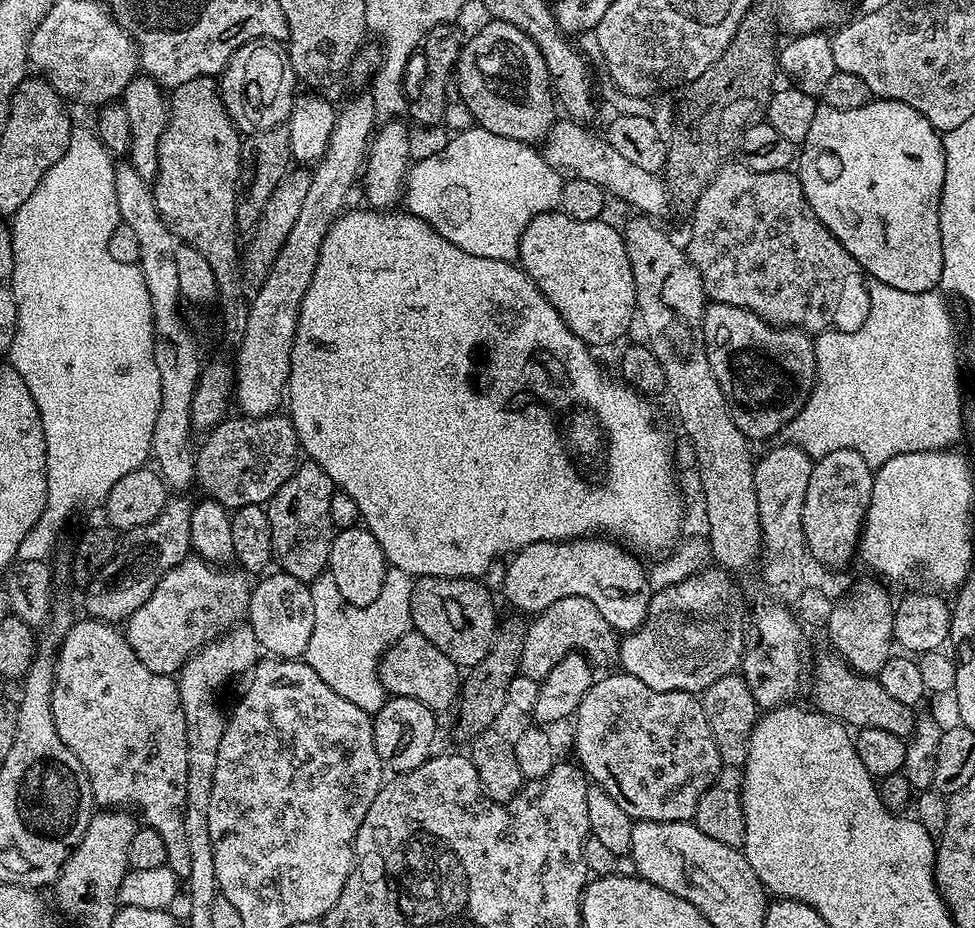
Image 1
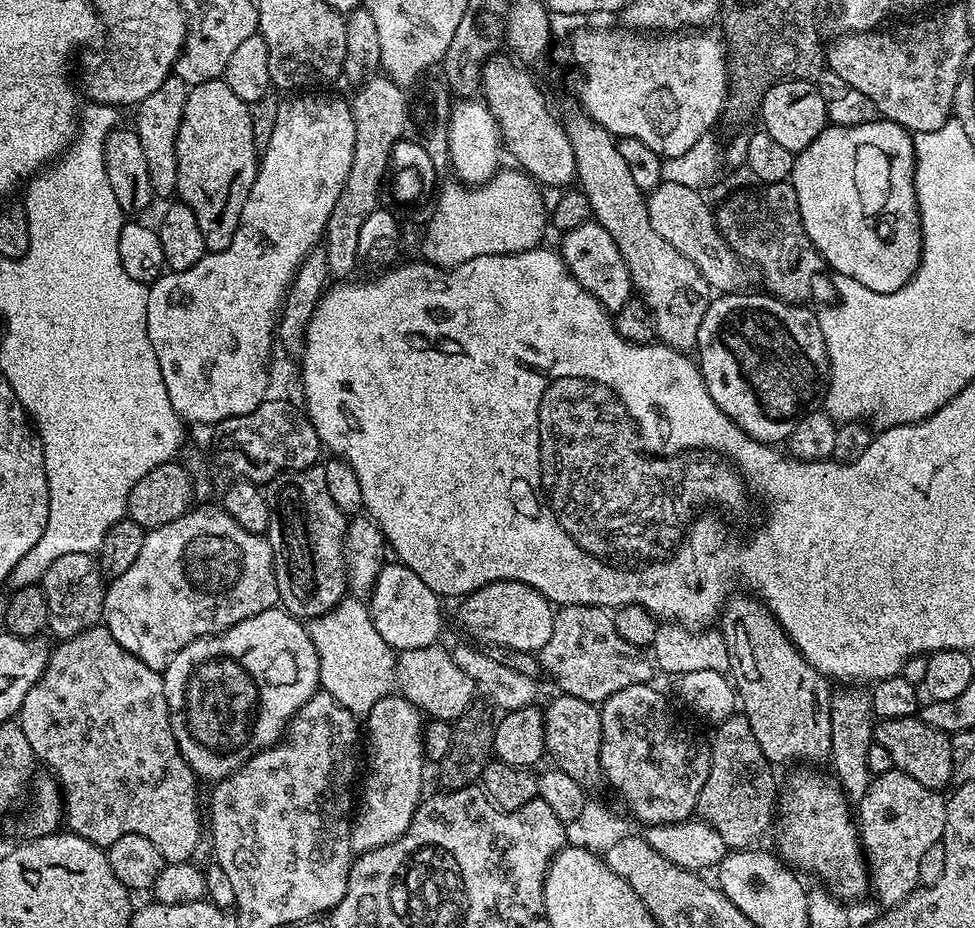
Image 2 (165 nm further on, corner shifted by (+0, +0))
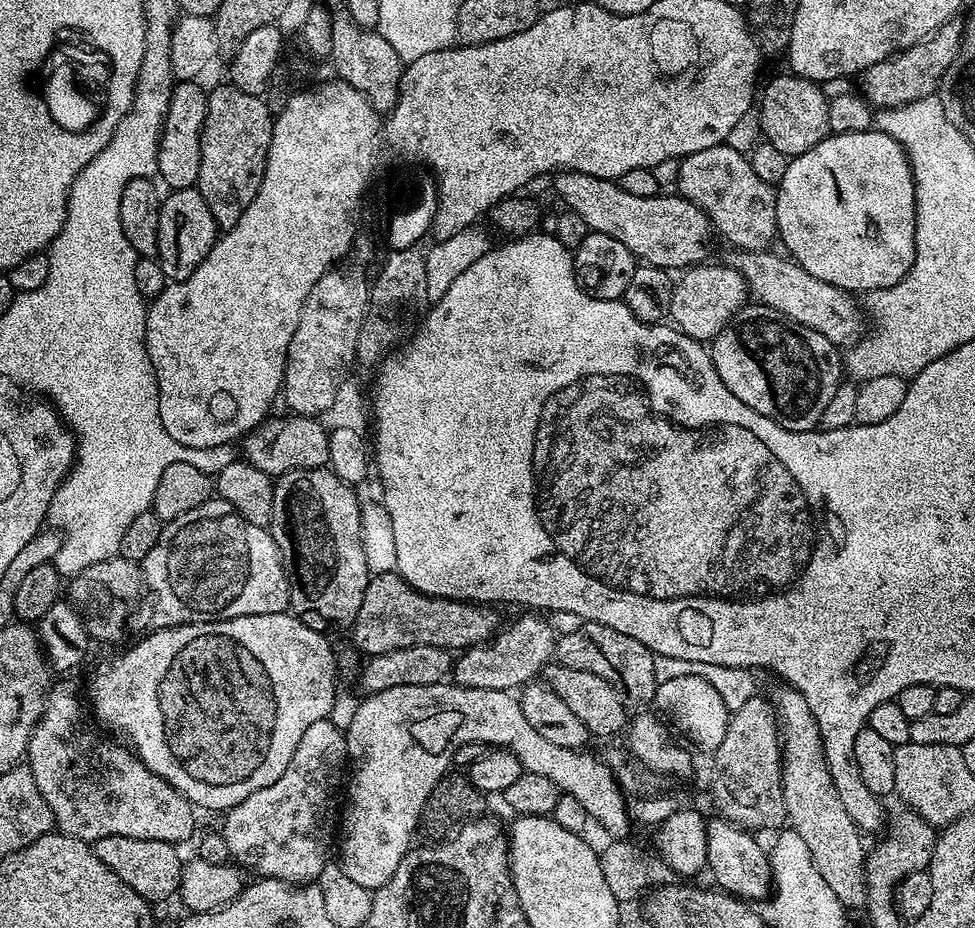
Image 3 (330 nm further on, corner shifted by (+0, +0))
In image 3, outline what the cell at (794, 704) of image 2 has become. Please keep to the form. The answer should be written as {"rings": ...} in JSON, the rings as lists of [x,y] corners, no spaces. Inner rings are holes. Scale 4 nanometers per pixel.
{"rings":[[[780,686],[774,695],[774,707],[782,737],[782,794],[787,823],[806,842],[815,869],[834,890],[844,909],[863,909],[868,889],[864,877],[866,847],[860,841],[860,829],[850,814],[846,814],[838,799],[838,790],[834,790],[818,722],[810,706],[806,706],[806,698],[802,698],[799,690],[791,686]]]}

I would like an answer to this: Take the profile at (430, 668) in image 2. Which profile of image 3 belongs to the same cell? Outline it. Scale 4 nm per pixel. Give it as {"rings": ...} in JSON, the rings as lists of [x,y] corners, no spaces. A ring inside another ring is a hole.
{"rings":[[[528,615],[532,616],[518,617],[509,628],[501,627],[489,643],[461,651],[455,657],[451,679],[463,688],[503,692],[519,689],[535,681],[543,673],[545,666],[553,663],[558,632],[543,620],[543,615]]]}

